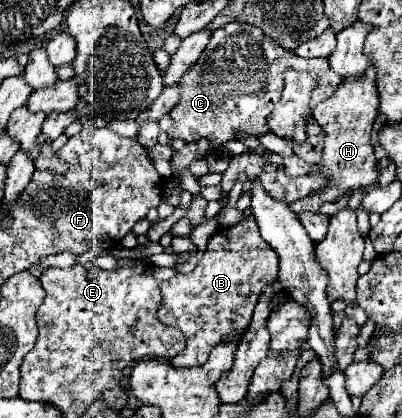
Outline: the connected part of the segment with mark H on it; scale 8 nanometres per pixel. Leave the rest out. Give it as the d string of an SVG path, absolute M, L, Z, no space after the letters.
M374 66L366 70L366 76L350 76L350 80L344 80L340 88L334 92L334 96L320 102L312 116L320 128L326 132L326 144L324 144L324 168L318 172L328 178L328 186L322 192L310 194L304 200L292 202L290 210L294 214L300 212L318 212L324 202L334 202L336 198L350 194L354 190L370 190L376 188L376 180L380 176L378 158L374 156L372 148L372 126L378 116L378 88L374 84Z

